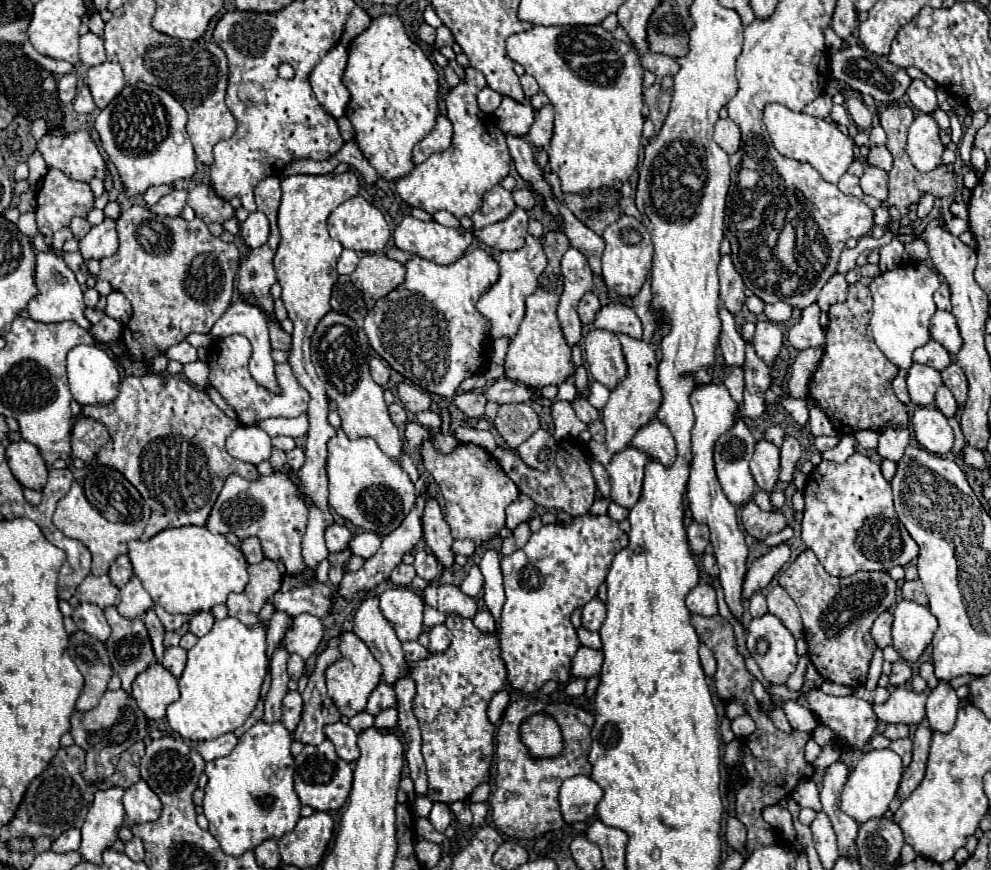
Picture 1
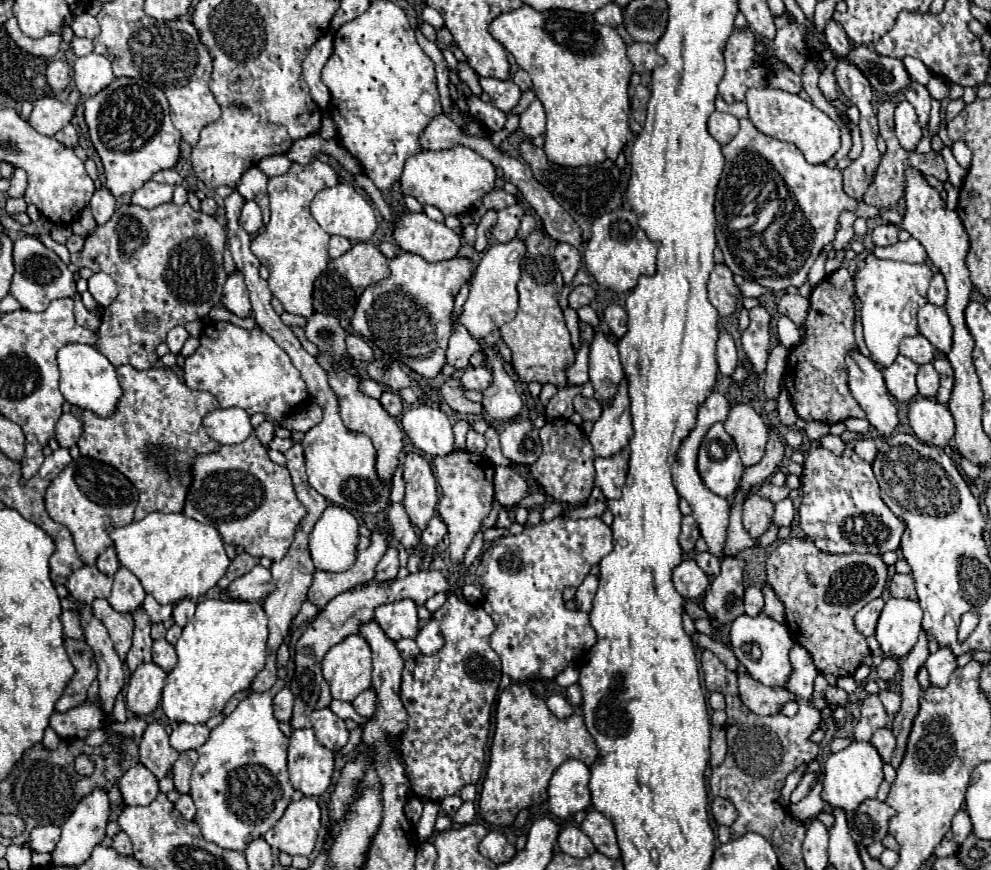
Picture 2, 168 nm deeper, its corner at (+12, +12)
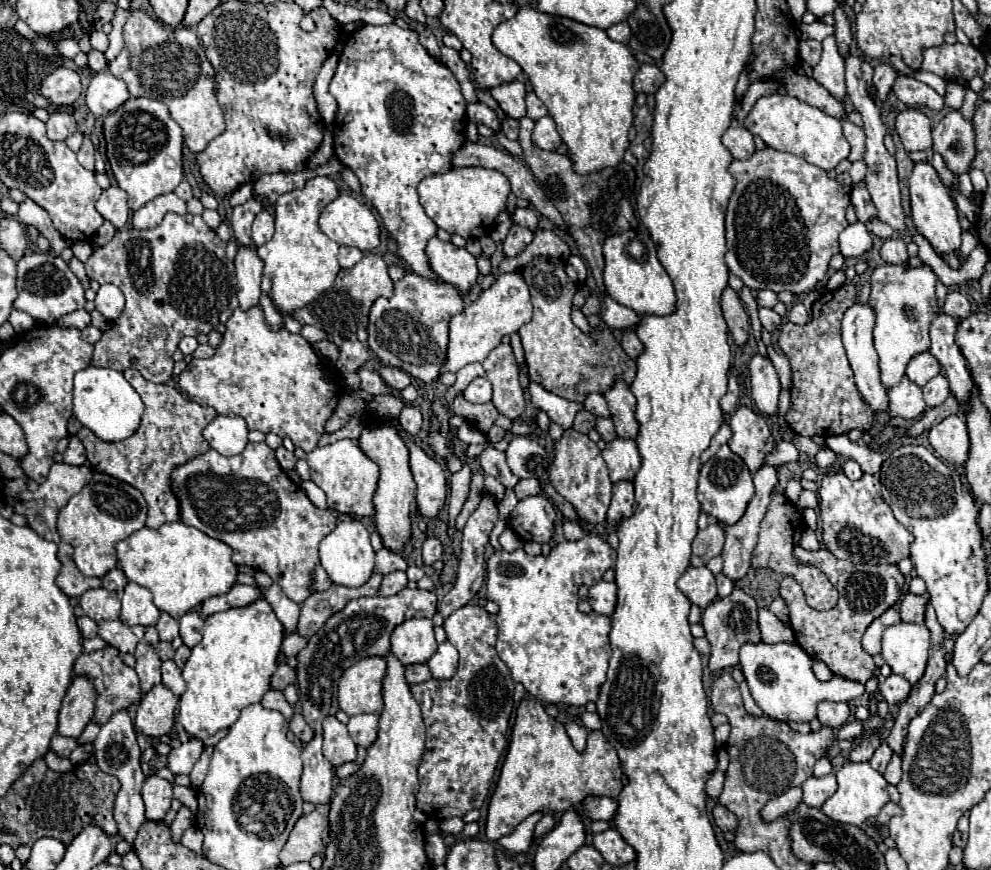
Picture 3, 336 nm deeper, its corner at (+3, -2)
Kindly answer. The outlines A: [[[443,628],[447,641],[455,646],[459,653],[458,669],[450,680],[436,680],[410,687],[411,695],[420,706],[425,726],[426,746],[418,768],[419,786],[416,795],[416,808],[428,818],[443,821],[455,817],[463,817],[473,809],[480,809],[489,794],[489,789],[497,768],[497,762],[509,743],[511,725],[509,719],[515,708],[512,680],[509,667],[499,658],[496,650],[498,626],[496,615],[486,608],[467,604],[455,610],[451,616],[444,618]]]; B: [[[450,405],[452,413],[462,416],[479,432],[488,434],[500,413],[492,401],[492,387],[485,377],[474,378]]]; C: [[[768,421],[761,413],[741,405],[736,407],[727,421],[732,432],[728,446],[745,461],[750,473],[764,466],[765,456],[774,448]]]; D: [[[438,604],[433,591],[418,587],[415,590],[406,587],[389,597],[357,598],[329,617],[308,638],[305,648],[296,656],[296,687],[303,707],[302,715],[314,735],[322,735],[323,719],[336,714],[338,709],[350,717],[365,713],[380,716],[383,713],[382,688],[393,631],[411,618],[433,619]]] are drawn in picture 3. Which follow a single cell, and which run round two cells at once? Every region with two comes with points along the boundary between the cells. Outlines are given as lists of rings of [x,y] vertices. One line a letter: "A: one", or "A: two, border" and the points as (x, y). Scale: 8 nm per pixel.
A: one
B: two, border (461, 395), (473, 402), (491, 401)
C: one
D: two, border (385, 658), (378, 655), (363, 657), (339, 675), (335, 686), (339, 708)

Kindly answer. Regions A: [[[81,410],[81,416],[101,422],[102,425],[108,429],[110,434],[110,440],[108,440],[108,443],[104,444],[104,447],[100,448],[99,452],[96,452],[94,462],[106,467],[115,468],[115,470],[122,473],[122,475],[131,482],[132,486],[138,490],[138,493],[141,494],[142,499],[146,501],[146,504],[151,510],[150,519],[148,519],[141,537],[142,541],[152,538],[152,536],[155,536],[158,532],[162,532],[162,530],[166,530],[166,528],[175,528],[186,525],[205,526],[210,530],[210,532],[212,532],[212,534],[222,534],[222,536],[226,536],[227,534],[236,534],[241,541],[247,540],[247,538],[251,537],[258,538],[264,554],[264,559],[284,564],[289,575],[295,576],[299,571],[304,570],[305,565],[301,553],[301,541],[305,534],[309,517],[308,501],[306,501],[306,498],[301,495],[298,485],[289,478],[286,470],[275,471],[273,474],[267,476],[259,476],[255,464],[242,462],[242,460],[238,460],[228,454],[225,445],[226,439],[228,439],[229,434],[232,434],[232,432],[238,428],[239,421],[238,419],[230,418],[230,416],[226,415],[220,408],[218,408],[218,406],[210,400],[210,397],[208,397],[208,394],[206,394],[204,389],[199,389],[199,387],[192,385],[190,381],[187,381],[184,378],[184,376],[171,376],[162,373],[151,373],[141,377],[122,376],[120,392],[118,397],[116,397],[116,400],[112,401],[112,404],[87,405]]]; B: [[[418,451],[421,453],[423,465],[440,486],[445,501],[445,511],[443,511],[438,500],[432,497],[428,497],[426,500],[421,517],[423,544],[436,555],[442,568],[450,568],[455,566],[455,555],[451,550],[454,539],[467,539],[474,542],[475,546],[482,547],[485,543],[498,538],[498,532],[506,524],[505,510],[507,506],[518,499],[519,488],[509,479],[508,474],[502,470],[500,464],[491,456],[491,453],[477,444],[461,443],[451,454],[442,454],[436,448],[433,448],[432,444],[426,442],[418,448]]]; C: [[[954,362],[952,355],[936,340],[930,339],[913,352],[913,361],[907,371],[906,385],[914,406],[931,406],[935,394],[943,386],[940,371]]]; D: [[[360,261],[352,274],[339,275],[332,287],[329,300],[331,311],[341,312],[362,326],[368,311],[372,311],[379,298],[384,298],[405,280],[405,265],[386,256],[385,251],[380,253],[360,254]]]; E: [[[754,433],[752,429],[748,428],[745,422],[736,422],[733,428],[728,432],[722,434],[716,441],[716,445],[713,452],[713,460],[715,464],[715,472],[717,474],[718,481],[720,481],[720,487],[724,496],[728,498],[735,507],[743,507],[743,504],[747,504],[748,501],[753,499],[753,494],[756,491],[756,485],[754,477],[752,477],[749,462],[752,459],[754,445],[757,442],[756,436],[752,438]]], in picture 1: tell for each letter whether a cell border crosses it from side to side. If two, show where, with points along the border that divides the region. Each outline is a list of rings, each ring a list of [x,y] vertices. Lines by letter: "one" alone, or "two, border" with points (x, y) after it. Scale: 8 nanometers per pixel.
A: two, border (259, 476), (246, 479), (232, 473), (223, 482), (205, 525)
B: two, border (444, 511), (444, 519), (454, 538)
C: two, border (912, 362), (930, 365), (939, 371)
D: one
E: one

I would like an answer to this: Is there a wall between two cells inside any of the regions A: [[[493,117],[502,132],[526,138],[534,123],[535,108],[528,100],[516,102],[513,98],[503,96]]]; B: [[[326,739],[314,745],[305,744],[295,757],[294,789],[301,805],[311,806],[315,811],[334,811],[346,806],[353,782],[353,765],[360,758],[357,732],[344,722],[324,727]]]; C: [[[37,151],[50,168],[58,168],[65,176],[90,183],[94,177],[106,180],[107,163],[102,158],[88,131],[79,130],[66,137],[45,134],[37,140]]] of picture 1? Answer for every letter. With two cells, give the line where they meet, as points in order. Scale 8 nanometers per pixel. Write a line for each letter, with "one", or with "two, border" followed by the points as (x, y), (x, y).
A: one
B: two, border (326, 739), (333, 745), (338, 756), (353, 764)
C: one

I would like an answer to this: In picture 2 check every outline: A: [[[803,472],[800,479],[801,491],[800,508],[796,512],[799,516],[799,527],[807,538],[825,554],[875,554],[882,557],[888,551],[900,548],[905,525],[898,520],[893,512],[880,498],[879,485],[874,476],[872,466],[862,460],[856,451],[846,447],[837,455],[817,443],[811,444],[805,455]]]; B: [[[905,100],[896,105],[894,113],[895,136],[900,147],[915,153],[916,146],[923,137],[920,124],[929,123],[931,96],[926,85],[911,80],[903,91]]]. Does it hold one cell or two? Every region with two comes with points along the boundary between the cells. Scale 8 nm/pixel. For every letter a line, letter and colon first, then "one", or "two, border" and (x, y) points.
A: one
B: two, border (905, 100), (914, 108), (920, 123)

